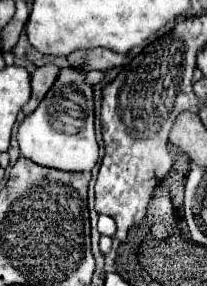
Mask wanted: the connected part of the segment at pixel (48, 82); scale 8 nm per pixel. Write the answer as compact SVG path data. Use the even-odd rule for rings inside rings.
M48 63L48 65L44 65L44 67L38 67L38 69L34 71L34 75L32 75L32 97L30 97L30 101L24 105L24 113L26 113L26 115L32 113L32 111L40 105L40 101L44 99L44 95L48 93L48 89L54 85L58 73L60 73L60 69L58 69L56 65L52 65L52 63Z

